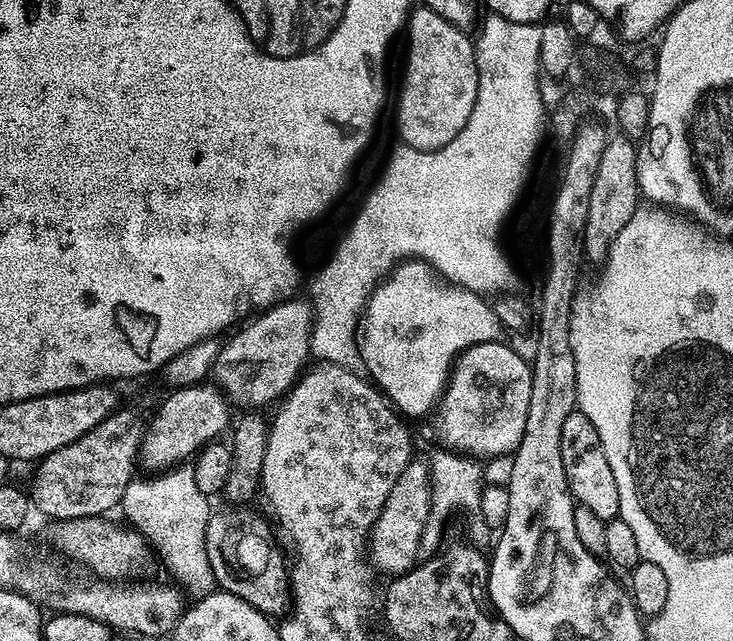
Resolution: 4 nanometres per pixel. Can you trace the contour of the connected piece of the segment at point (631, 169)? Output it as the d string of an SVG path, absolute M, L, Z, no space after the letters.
M628 138L609 139L606 150L602 150L602 162L594 178L594 186L588 195L588 218L584 221L582 233L582 252L592 260L607 261L608 251L614 238L630 222L633 213L638 210L638 185L636 182L637 145Z

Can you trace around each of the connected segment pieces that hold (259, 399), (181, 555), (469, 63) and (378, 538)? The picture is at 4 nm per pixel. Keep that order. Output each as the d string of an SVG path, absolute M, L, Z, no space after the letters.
M289 298L261 311L253 324L236 332L221 347L210 373L217 388L233 405L256 410L259 404L279 401L300 379L310 360L314 309L307 299Z
M180 464L153 476L156 477L133 478L120 499L119 509L125 521L158 550L177 587L192 598L209 596L218 586L206 555L206 522L212 513L209 497L198 489L190 464Z
M416 6L411 9L410 15L406 21L406 36L408 32L408 53L404 56L404 89L400 92L400 101L396 104L396 132L400 135L398 138L400 144L408 144L411 148L417 148L420 152L430 152L433 148L440 148L443 144L449 144L451 140L455 138L458 134L458 130L462 130L462 126L466 122L466 118L470 118L470 110L474 108L474 102L478 96L478 66L476 65L476 49L474 47L474 40L471 35L465 29L459 28L458 26L454 26L450 23L446 18L442 18L442 14L438 14L434 10L430 10L429 8L423 6Z
M424 462L408 464L406 470L402 470L398 482L394 482L394 490L390 490L390 498L386 498L386 506L380 512L366 541L367 559L377 573L389 572L389 577L395 578L413 567L417 561L415 558L418 558L420 539L430 506L429 465Z

